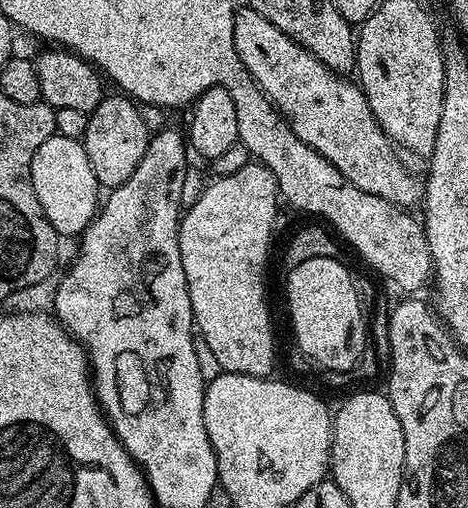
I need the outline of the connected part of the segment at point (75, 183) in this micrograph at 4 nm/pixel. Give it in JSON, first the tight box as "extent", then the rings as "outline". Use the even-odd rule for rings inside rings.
{"extent":[30,135,102,239],"outline":[[[59,135],[46,139],[46,143],[42,143],[34,155],[30,175],[34,195],[38,195],[38,203],[42,203],[42,211],[54,231],[64,239],[83,234],[96,217],[102,201],[102,186],[94,175],[94,167],[86,155],[83,140],[75,141]]]}

